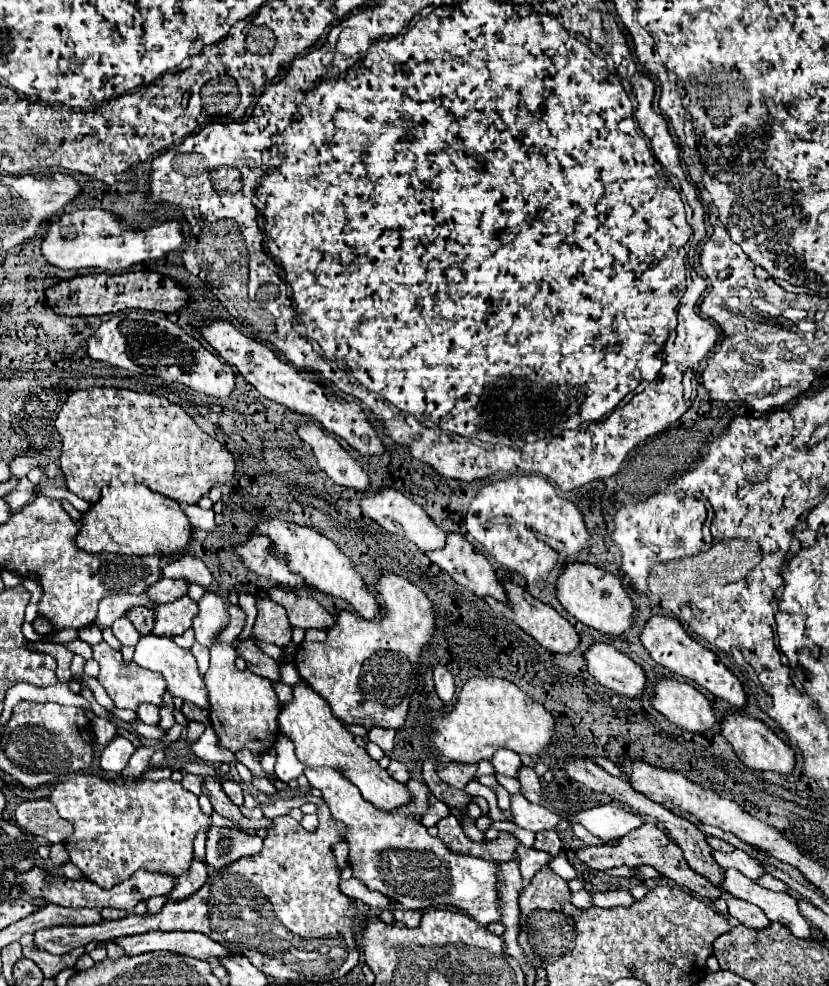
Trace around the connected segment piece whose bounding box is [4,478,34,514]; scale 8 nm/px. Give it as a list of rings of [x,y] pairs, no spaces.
[[[20,478],[20,480],[18,480],[18,486],[4,496],[4,500],[6,500],[6,504],[8,504],[8,508],[10,508],[12,514],[18,512],[22,506],[26,506],[26,504],[30,504],[30,502],[34,500],[32,486],[34,486],[34,484],[32,484],[28,478]]]

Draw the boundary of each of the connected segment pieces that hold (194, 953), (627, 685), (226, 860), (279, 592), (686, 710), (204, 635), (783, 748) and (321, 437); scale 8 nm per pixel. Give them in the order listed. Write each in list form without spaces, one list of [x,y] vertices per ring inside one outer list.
[[[146,932],[140,936],[126,936],[124,940],[116,940],[116,944],[122,946],[130,956],[152,950],[172,950],[198,960],[218,960],[232,956],[226,946],[216,944],[212,938],[200,932]]]
[[[596,642],[584,652],[584,658],[588,672],[602,686],[632,698],[642,696],[642,690],[646,686],[646,676],[642,668],[614,646]]]
[[[210,828],[206,840],[206,864],[222,868],[244,856],[254,856],[262,850],[262,838],[250,836],[242,830]]]
[[[272,586],[270,598],[286,608],[290,624],[296,628],[328,630],[334,624],[332,614],[308,594],[298,594],[298,592],[284,588],[284,586]]]
[[[662,678],[656,682],[652,708],[656,708],[676,726],[692,732],[706,732],[716,722],[708,698],[702,696],[692,684],[672,678]]]
[[[208,592],[200,602],[200,614],[194,620],[194,634],[196,634],[196,642],[212,648],[216,644],[218,634],[228,626],[228,610],[226,604],[220,596]]]
[[[728,712],[724,718],[722,718],[722,724],[720,724],[720,732],[722,736],[732,744],[736,756],[752,770],[772,770],[772,772],[778,772],[778,774],[790,774],[794,770],[794,762],[796,762],[796,756],[794,756],[794,750],[784,744],[776,734],[774,730],[770,730],[764,722],[756,720],[756,718],[750,718],[746,714],[738,714],[738,712]]]
[[[306,422],[298,424],[296,432],[306,444],[310,444],[320,470],[326,472],[328,478],[346,488],[354,488],[360,492],[368,490],[370,486],[368,474],[326,430],[322,430],[316,422]]]

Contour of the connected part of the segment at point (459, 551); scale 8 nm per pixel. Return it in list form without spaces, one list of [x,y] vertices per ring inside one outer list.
[[[448,534],[444,548],[432,550],[426,556],[476,596],[484,598],[488,594],[500,602],[506,600],[490,562],[462,534]]]

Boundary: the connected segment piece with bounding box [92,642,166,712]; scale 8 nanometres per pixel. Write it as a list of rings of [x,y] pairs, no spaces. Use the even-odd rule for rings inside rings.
[[[100,642],[100,644],[92,646],[92,658],[94,660],[104,660],[104,662],[100,662],[98,682],[106,688],[106,692],[112,698],[112,702],[114,702],[116,708],[126,708],[126,710],[134,710],[136,712],[138,706],[144,704],[144,702],[146,704],[154,704],[158,708],[164,706],[164,700],[162,700],[162,696],[166,692],[166,680],[164,680],[164,676],[160,676],[156,672],[148,672],[148,670],[140,668],[134,662],[130,662],[130,664],[122,662],[120,650],[110,648],[106,642]]]

